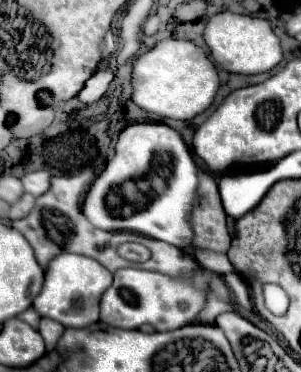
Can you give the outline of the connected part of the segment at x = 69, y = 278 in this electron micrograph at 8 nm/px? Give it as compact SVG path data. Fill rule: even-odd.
M61 253L47 265L43 289L33 299L33 309L41 317L49 317L63 327L85 329L99 319L99 297L111 283L113 275L95 259L77 253Z

